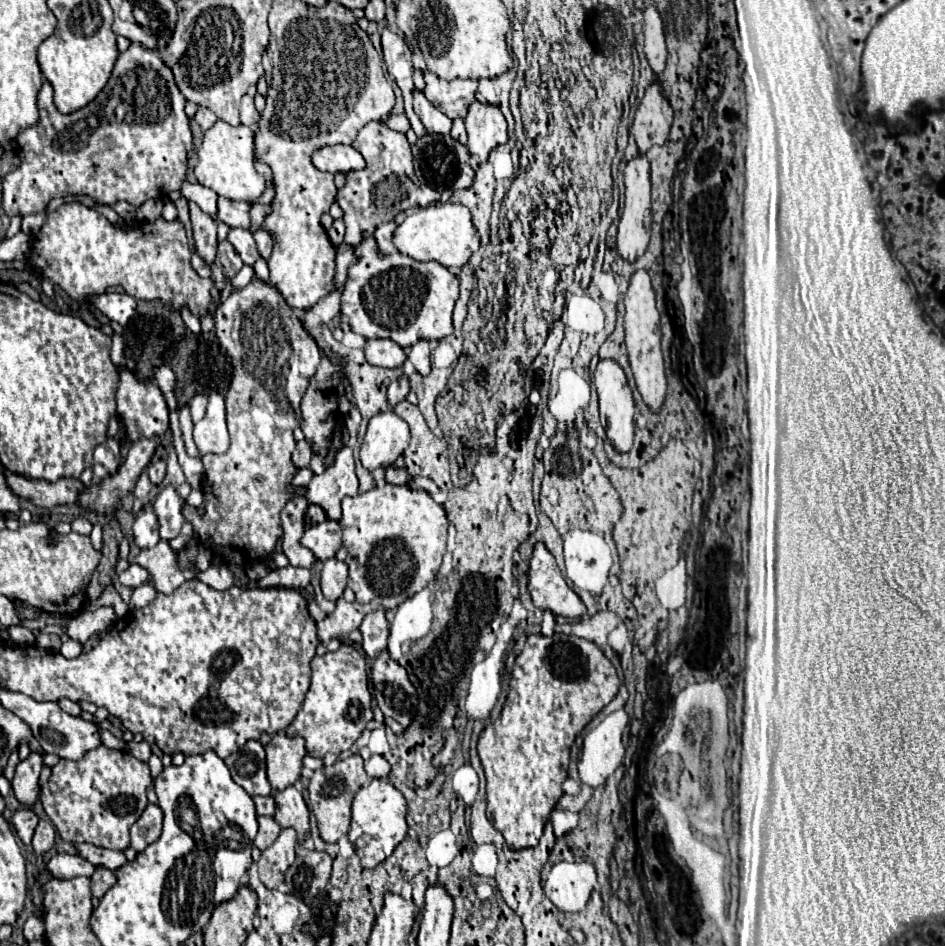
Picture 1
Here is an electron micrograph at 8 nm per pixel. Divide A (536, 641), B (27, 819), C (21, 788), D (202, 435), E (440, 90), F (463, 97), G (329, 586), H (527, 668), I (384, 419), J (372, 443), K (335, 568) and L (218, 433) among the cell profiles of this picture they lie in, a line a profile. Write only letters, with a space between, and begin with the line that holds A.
A H
B
C
D L
E F
G K
I J

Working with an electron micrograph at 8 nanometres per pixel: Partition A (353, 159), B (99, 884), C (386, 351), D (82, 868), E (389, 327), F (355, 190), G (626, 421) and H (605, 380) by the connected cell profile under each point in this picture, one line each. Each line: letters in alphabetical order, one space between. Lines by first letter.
A
B
C
D
E
F
G H

